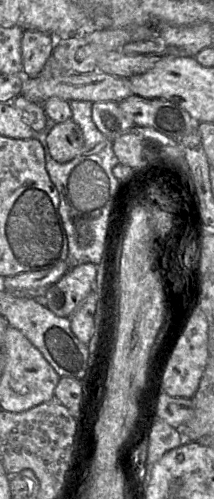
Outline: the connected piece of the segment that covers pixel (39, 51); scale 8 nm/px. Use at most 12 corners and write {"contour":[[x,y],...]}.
{"contour":[[26,30],[21,40],[24,77],[39,76],[55,38]]}

